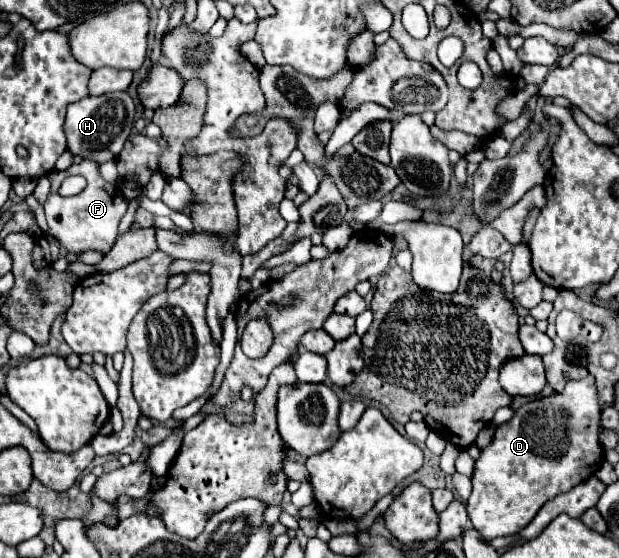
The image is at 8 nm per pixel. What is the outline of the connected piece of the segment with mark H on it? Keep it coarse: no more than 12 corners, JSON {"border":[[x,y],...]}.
{"border":[[129,93],[67,107],[73,155],[115,159],[135,123]]}

